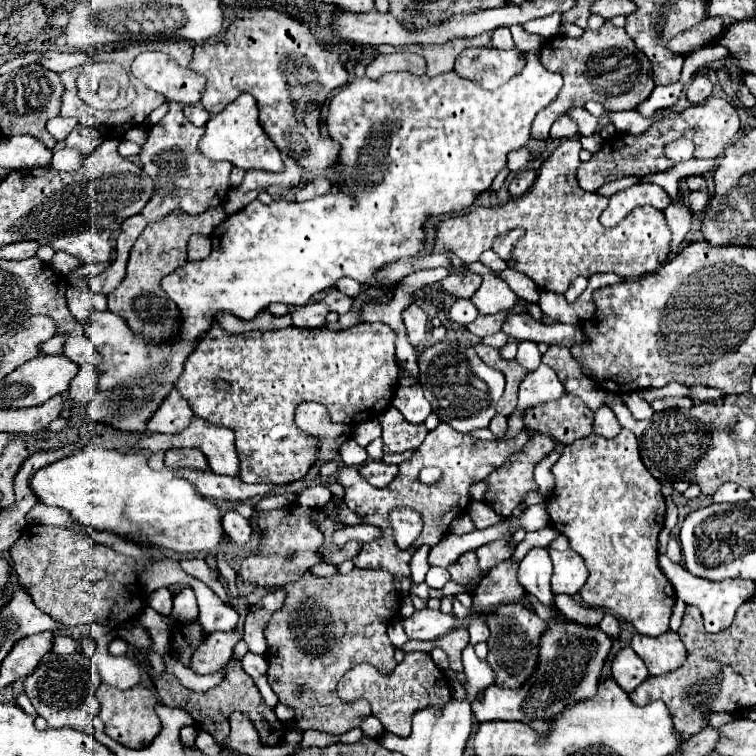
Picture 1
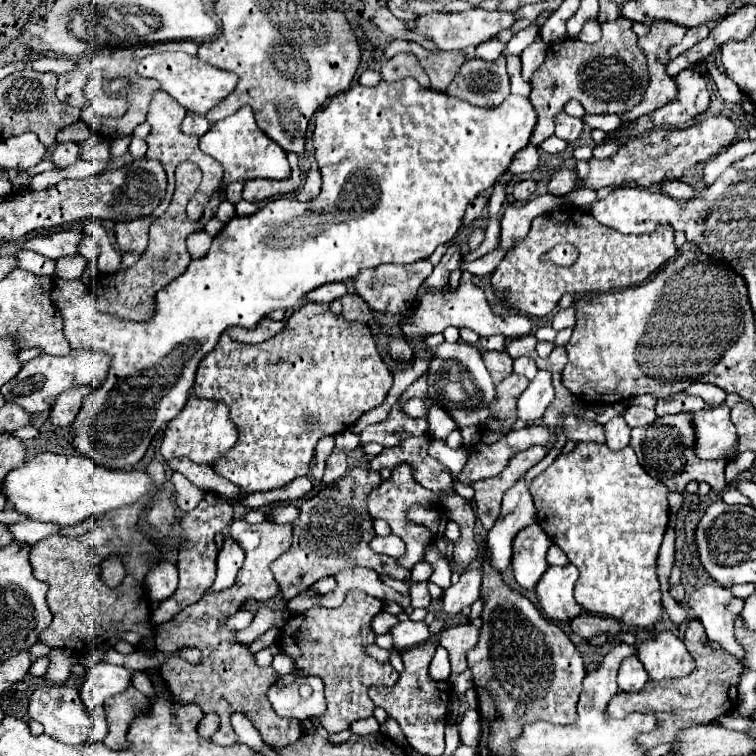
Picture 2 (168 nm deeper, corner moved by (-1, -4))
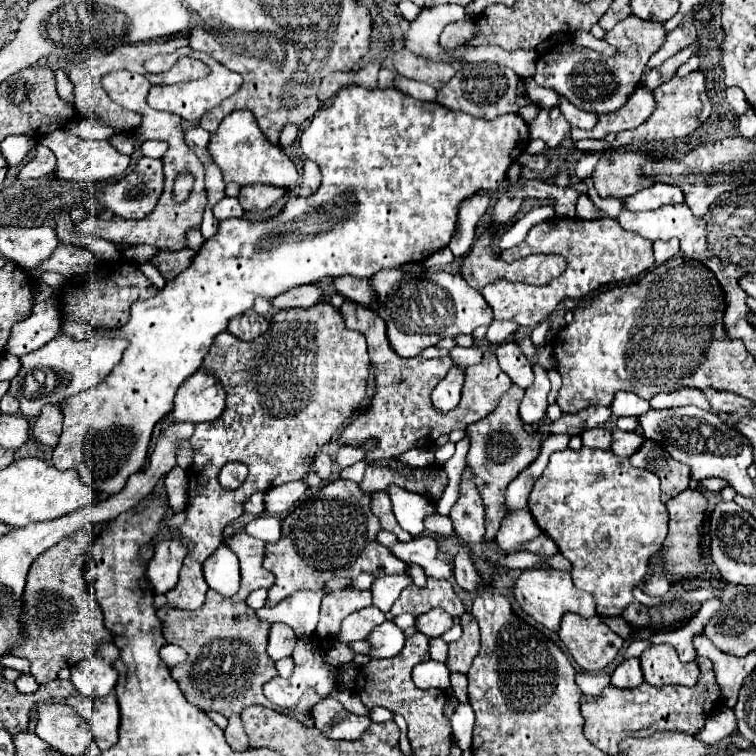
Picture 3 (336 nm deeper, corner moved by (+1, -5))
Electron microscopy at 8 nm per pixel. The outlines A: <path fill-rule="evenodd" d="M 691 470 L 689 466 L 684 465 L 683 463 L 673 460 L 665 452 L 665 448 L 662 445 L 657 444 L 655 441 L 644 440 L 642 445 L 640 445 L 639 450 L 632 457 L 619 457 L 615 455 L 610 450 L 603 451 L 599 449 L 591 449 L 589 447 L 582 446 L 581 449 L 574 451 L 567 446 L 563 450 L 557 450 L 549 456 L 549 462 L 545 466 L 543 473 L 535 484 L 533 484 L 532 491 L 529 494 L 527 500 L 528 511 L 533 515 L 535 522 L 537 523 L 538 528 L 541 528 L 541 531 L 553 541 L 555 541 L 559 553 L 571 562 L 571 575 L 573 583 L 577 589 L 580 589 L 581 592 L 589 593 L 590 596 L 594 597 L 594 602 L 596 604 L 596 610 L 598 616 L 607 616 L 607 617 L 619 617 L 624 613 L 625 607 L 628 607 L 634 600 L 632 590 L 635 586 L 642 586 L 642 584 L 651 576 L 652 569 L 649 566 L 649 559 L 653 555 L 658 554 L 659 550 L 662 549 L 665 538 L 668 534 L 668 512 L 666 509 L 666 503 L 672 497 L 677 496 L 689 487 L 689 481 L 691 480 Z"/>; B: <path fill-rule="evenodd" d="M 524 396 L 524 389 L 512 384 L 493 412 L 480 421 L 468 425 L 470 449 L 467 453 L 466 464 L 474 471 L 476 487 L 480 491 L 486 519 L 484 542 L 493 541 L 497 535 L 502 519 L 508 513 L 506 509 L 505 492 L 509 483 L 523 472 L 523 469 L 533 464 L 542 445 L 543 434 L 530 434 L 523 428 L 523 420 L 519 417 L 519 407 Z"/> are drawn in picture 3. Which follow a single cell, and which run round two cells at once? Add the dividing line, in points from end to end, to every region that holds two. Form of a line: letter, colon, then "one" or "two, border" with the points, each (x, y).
A: two, border (628, 458), (628, 461), (633, 466), (648, 468), (659, 479), (659, 498), (665, 504)
B: one

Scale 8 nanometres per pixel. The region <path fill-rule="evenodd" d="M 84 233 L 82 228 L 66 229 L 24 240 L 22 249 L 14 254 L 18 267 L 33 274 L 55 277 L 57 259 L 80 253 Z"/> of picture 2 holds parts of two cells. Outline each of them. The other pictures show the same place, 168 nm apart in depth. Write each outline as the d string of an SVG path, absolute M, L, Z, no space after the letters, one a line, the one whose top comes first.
M66 229L44 236L35 236L27 241L24 240L22 249L36 252L36 255L57 261L58 258L75 256L80 253L81 241L85 230Z
M21 249L14 254L18 261L18 267L33 272L33 274L55 277L56 261L44 256L36 255L36 252Z

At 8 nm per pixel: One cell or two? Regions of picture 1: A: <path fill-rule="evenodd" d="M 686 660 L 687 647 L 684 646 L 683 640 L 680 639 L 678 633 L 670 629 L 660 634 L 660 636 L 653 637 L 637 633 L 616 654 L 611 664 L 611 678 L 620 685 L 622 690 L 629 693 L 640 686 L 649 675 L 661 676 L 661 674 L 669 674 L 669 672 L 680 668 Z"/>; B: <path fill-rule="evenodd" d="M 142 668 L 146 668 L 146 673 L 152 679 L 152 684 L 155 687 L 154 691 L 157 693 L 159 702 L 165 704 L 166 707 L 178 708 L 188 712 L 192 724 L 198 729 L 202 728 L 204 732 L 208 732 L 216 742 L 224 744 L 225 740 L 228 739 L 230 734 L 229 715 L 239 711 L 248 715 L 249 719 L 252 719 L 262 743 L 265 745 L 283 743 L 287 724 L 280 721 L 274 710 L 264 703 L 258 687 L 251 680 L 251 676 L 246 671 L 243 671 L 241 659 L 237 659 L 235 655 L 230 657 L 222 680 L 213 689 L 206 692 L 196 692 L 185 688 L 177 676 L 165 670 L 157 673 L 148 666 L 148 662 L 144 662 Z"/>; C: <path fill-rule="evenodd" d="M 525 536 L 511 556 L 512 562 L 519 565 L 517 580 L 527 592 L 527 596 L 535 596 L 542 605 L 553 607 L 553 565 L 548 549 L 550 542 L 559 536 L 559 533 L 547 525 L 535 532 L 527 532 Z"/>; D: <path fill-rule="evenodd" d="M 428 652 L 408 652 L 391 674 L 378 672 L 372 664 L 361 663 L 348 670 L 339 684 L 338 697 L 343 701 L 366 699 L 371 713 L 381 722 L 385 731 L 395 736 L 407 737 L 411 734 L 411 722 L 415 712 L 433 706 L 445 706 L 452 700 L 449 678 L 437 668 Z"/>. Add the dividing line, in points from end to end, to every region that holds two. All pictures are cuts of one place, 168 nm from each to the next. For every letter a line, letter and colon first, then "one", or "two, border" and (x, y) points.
A: two, border (628, 643), (646, 665), (649, 674)
B: one
C: two, border (547, 549), (541, 546), (533, 547), (521, 559), (519, 565)
D: one

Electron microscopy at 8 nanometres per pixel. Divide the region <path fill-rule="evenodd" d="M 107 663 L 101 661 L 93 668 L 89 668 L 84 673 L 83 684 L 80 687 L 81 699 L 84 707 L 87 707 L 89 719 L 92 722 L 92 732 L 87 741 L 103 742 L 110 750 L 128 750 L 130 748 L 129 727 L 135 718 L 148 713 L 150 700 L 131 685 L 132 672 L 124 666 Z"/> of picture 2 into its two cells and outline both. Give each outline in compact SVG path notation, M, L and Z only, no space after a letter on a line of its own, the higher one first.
M101 661L89 668L84 673L83 684L80 687L81 699L92 722L92 732L87 739L89 743L102 742L107 736L108 725L104 714L106 698L125 692L132 686L132 672L124 666L107 663Z
M129 686L125 692L106 698L104 714L108 725L108 733L103 744L110 750L128 750L129 727L138 716L146 715L150 707L150 700L134 686Z

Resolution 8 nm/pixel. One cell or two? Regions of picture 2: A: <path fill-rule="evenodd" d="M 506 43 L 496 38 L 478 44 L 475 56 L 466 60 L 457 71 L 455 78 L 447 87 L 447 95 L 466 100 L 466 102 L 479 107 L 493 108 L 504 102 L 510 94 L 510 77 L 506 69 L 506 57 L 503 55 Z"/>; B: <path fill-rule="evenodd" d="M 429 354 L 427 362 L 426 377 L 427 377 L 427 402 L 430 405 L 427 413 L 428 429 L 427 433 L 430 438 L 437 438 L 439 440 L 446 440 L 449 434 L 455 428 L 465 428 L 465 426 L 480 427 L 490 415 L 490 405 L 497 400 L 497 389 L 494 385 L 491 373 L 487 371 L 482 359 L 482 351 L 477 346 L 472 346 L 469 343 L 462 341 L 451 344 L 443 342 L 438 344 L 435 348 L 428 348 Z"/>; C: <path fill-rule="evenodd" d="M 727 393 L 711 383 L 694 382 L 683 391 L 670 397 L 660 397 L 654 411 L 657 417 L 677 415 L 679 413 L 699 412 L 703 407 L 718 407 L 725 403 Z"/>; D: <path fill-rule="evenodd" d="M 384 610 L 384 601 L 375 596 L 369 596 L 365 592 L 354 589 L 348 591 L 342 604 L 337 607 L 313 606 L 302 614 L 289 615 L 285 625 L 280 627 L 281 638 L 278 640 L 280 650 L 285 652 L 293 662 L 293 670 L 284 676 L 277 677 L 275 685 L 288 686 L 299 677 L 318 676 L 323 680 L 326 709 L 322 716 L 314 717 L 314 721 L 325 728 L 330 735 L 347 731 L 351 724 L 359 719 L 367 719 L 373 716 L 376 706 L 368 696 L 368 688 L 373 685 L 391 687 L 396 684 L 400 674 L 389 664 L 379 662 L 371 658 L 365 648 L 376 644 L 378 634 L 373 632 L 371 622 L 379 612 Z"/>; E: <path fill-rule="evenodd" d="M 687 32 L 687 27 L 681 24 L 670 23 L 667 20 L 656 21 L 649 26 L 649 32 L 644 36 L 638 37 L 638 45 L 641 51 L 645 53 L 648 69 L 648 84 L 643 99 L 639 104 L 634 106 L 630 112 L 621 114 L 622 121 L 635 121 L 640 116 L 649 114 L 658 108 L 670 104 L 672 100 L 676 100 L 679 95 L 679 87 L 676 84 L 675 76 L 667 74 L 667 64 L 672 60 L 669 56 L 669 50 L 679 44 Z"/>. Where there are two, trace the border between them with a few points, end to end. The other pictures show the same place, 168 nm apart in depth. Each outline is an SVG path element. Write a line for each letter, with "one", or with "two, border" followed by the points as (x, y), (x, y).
A: two, border (502, 55), (491, 60), (476, 57)
B: two, border (429, 404), (431, 402), (437, 403), (457, 426)
C: two, border (677, 394), (697, 396), (704, 401), (706, 406)
D: one
E: one

